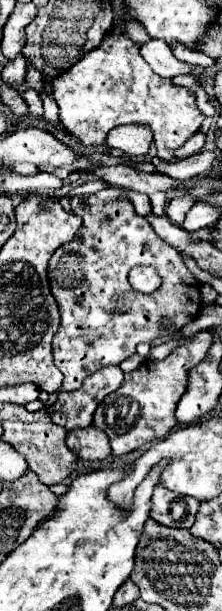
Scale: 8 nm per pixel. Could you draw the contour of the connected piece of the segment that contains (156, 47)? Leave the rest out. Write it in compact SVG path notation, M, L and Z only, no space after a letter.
M164 41L144 43L140 53L142 53L144 61L152 67L154 73L168 77L168 79L174 79L176 75L190 75L198 85L202 85L202 77L204 77L206 71L198 65L188 65L188 63L178 61L172 55L172 49Z

